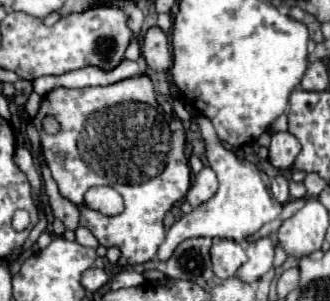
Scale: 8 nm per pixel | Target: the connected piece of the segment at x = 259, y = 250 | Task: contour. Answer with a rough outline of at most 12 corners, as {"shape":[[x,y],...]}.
{"shape":[[265,236],[247,246],[237,276],[255,282],[273,268],[275,242]]}

